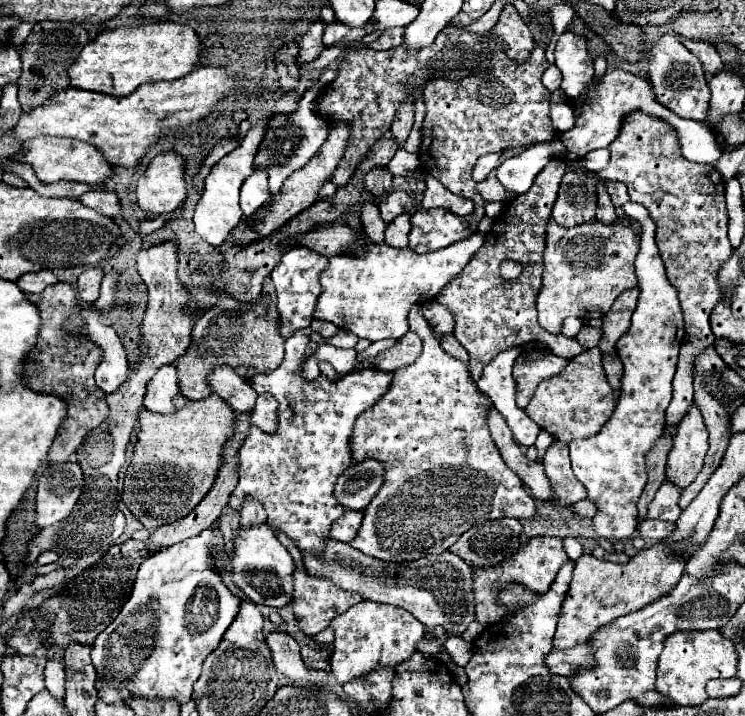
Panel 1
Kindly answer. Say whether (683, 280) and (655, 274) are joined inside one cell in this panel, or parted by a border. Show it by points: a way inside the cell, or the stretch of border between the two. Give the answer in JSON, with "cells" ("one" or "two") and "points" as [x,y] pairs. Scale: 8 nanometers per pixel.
{"cells":"two","points":[[653,220],[656,225],[656,244],[665,266],[667,277],[678,291],[682,318],[684,318],[684,335]]}

